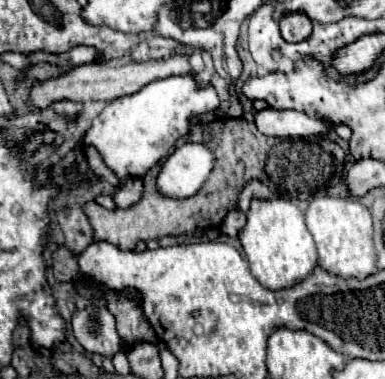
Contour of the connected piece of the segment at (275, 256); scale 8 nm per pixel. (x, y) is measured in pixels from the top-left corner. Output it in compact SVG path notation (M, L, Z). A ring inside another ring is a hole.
M279 197L269 201L253 201L247 213L247 225L239 239L247 253L251 273L265 289L289 289L297 285L297 281L309 277L309 273L317 267L317 251L313 237L305 227L305 215L289 199Z

